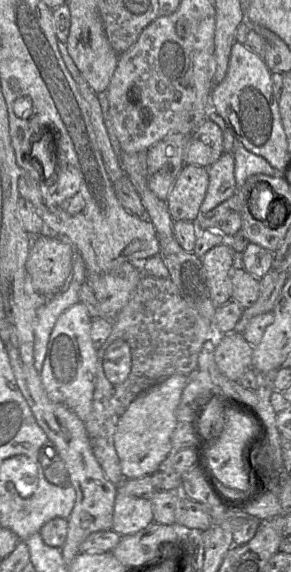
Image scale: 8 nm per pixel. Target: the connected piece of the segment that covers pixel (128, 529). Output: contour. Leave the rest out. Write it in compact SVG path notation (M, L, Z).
M117 492L114 501L112 530L121 536L131 535L153 522L150 500Z

